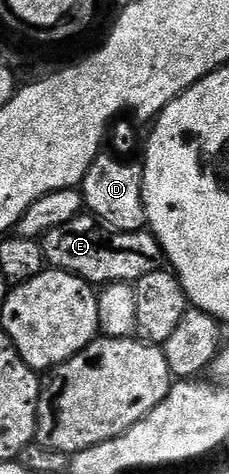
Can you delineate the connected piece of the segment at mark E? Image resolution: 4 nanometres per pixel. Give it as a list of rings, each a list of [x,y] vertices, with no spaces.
[[[81,216],[70,220],[70,224],[62,224],[62,228],[54,228],[44,235],[42,241],[51,269],[65,270],[84,282],[91,282],[96,288],[103,288],[111,282],[134,284],[142,280],[142,276],[150,276],[150,272],[161,269],[165,261],[159,240],[147,229],[121,234],[105,228],[91,216]]]

